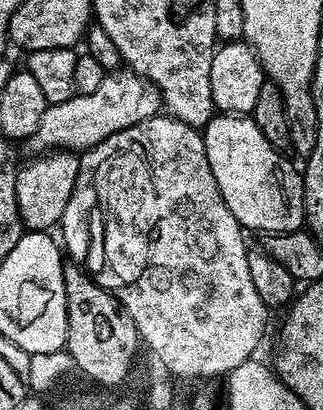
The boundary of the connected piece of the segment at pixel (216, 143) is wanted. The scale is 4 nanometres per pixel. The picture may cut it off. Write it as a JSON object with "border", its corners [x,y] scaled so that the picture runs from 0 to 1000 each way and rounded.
{"border":[[[678,276],[656,285],[625,317],[635,349],[635,378],[647,388],[647,407],[659,407],[659,437],[672,437],[672,456],[721,524],[755,561],[805,559],[814,573],[842,568],[910,568],[941,556],[938,534],[938,437],[923,410],[910,412],[876,385],[879,376],[848,363],[808,329],[808,310],[796,310],[789,288],[774,280]]]}

